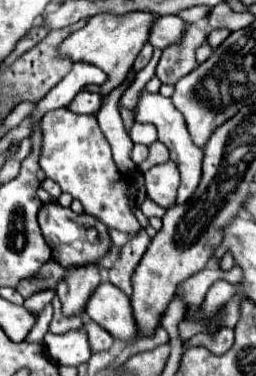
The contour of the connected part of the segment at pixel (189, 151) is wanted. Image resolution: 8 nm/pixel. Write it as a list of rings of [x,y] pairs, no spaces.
[[[142,91],[140,97],[138,97],[138,103],[134,107],[136,111],[136,121],[138,123],[152,123],[156,129],[158,129],[158,139],[168,147],[170,151],[170,159],[176,161],[178,169],[180,169],[180,175],[182,175],[182,185],[178,189],[178,199],[176,203],[184,203],[192,193],[194,189],[198,187],[198,181],[200,181],[200,173],[202,173],[202,149],[196,147],[186,131],[186,123],[184,123],[184,117],[182,113],[178,113],[178,109],[172,105],[172,101],[160,93],[150,93],[150,91]]]

